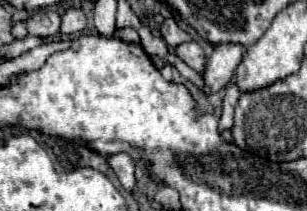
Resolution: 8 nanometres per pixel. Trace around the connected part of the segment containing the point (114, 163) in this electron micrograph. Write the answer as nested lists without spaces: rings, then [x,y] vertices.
[[[117,153],[117,155],[109,157],[109,165],[111,165],[111,169],[115,171],[117,179],[121,181],[123,189],[125,189],[127,193],[131,193],[131,189],[135,187],[135,175],[133,175],[135,163],[133,163],[133,159],[131,159],[127,153]]]

